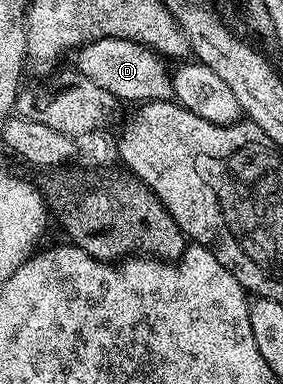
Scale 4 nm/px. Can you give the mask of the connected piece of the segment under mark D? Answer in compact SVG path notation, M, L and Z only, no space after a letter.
M102 37L99 41L87 41L77 50L78 69L81 76L104 87L119 102L168 101L174 97L174 83L167 62L159 54L126 37Z

